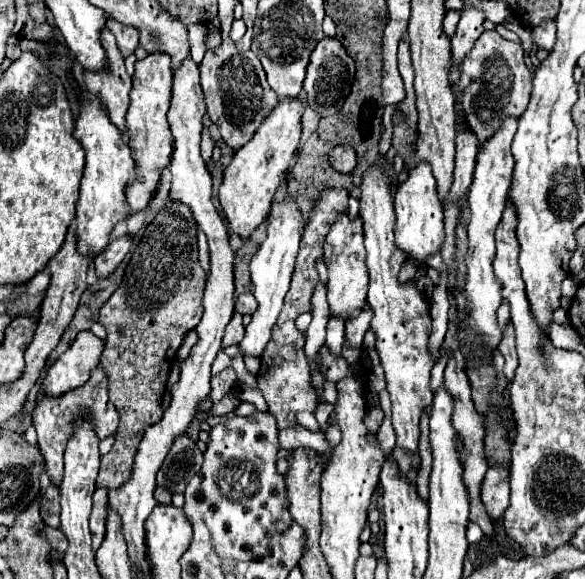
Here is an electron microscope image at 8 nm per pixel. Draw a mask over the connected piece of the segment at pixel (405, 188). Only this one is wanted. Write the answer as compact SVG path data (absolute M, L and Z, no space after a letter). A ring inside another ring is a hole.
M419 161L409 177L397 187L395 191L395 213L397 213L397 225L395 225L395 241L403 251L409 253L409 259L417 259L419 265L427 261L427 255L433 255L441 249L445 241L443 233L443 205L437 197L437 185L431 171L431 165L425 161Z

